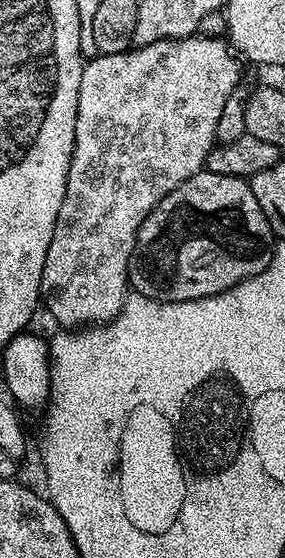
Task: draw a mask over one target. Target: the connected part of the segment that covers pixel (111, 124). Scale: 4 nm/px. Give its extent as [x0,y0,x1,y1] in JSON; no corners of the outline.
[40,38,241,328]

